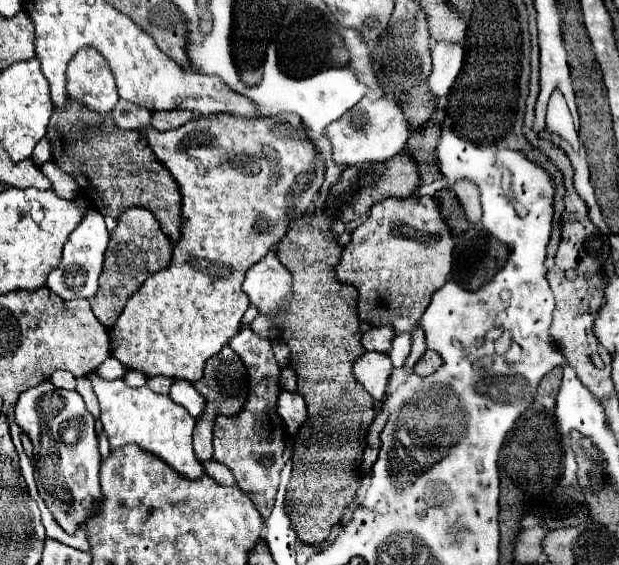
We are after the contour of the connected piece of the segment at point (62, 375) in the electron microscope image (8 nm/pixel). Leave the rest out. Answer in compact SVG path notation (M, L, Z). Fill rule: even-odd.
M57 370L50 377L50 381L60 389L74 390L76 388L76 378L68 371Z

